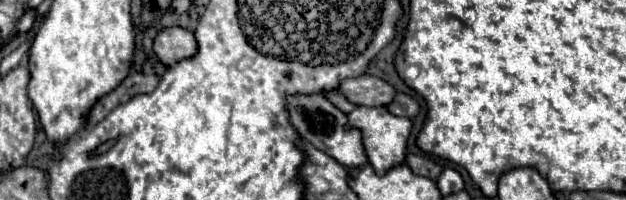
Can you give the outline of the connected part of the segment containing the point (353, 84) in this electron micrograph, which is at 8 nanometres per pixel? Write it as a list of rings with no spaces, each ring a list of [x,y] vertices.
[[[360,75],[354,79],[342,79],[338,85],[338,91],[354,105],[368,105],[368,107],[380,107],[388,105],[394,97],[394,87],[378,77],[372,75]]]

